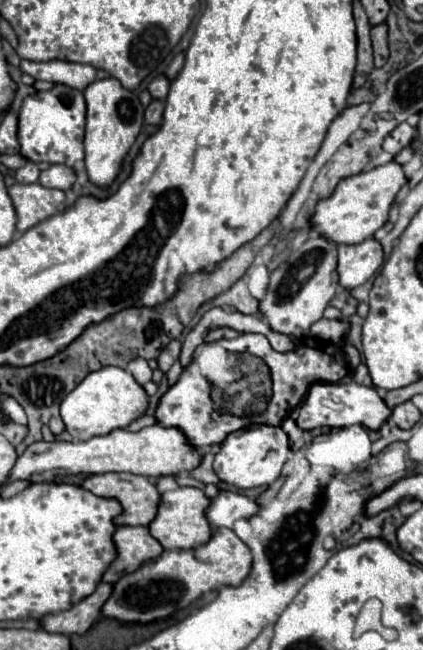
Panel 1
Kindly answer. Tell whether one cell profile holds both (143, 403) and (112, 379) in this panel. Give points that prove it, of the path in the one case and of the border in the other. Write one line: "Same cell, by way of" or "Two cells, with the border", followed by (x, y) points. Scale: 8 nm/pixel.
Same cell, by way of (131, 395)

